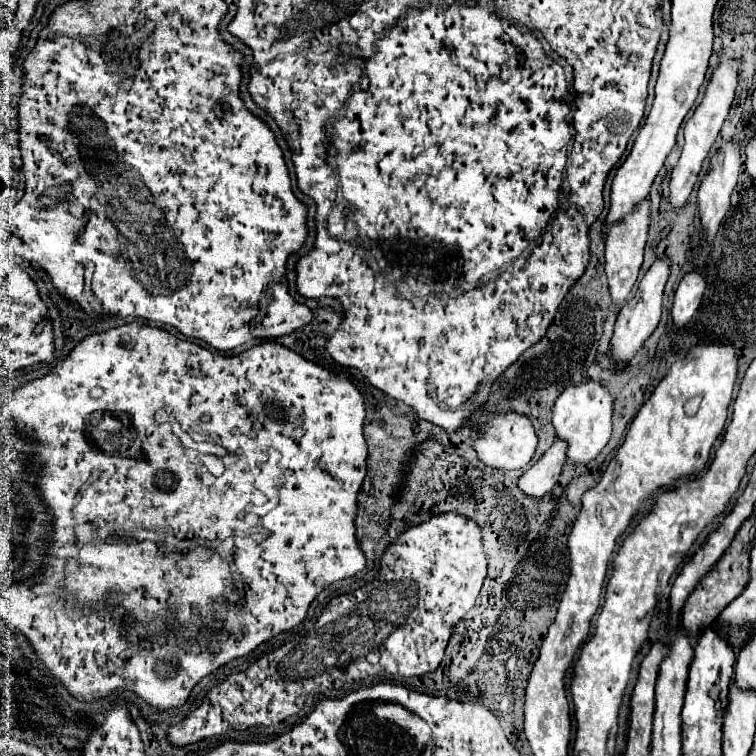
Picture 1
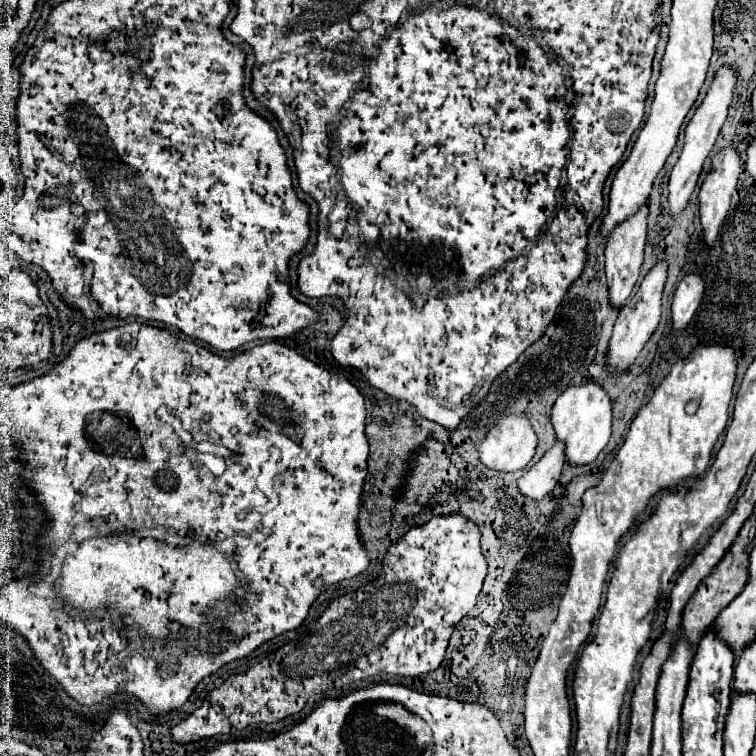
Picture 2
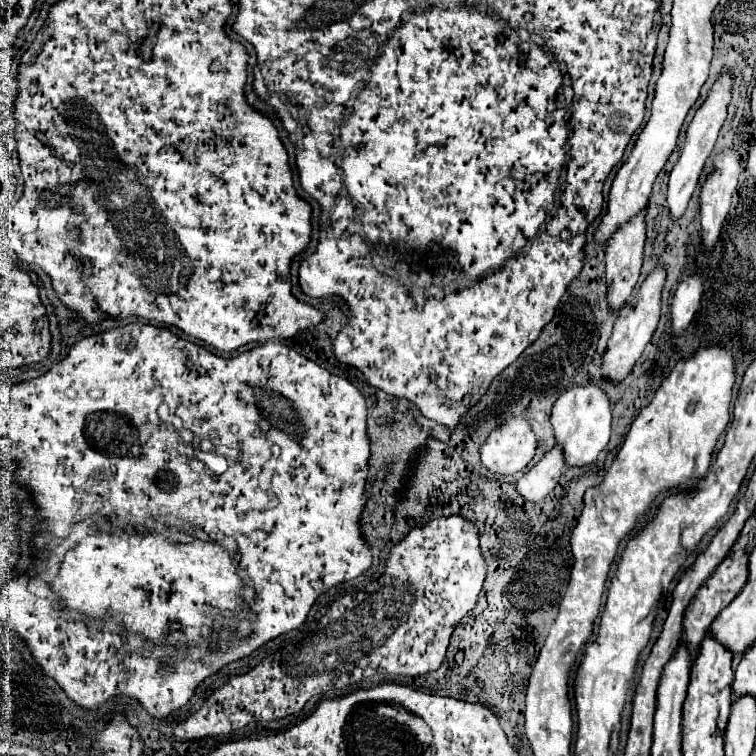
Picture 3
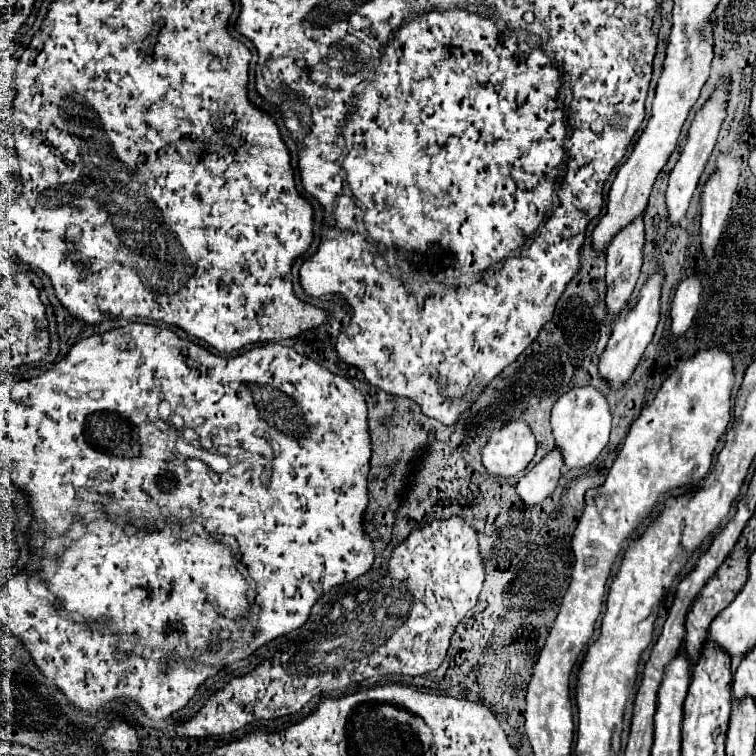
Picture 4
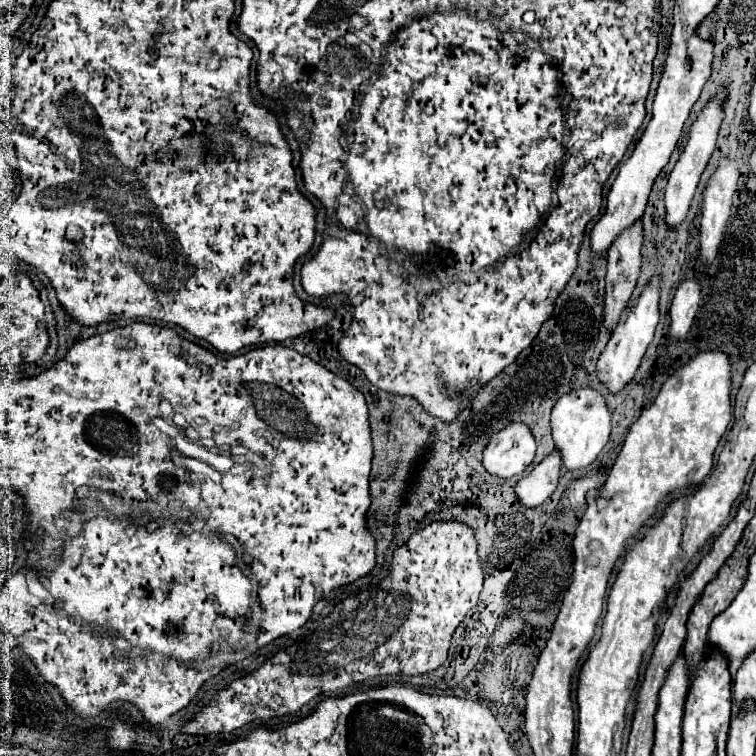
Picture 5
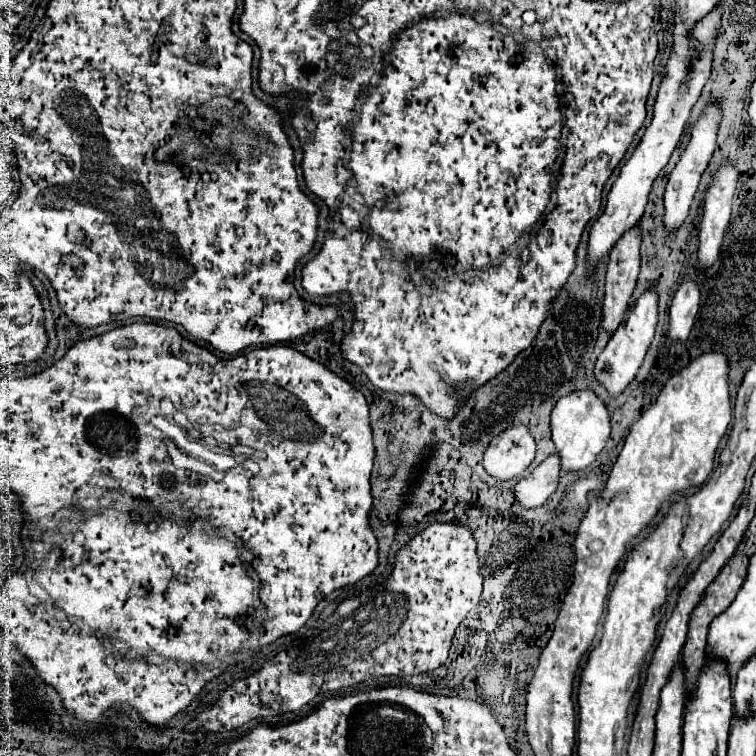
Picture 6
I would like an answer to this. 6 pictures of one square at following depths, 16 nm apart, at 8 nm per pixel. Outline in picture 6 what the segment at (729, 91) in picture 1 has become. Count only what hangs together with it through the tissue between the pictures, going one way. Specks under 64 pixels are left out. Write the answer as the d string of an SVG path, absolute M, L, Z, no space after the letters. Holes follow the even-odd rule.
M714 104L714 106L706 108L704 114L698 118L698 122L692 126L692 138L690 138L684 154L680 156L676 168L672 170L668 184L666 184L666 192L664 192L664 230L666 230L666 234L676 234L688 216L692 198L700 184L700 176L706 170L706 166L712 158L714 146L716 146L716 130L718 130L720 118L722 118L722 114L720 114L718 106Z

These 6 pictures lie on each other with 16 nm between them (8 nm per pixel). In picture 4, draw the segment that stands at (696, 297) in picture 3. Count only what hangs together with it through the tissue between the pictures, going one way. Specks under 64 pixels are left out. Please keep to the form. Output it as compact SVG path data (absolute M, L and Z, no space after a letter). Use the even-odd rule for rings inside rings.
M688 278L678 286L672 306L670 306L670 318L672 318L670 332L672 332L672 336L680 338L692 326L692 320L698 312L698 304L700 304L700 292L702 292L702 286L700 286L698 278Z

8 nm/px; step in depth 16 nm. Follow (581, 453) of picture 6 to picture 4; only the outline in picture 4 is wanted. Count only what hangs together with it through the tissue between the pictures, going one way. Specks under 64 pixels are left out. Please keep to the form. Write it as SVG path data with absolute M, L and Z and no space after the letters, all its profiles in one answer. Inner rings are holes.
M592 386L572 388L552 408L552 432L556 440L556 448L560 448L566 468L586 468L590 466L602 448L608 444L610 436L610 408L606 398Z

